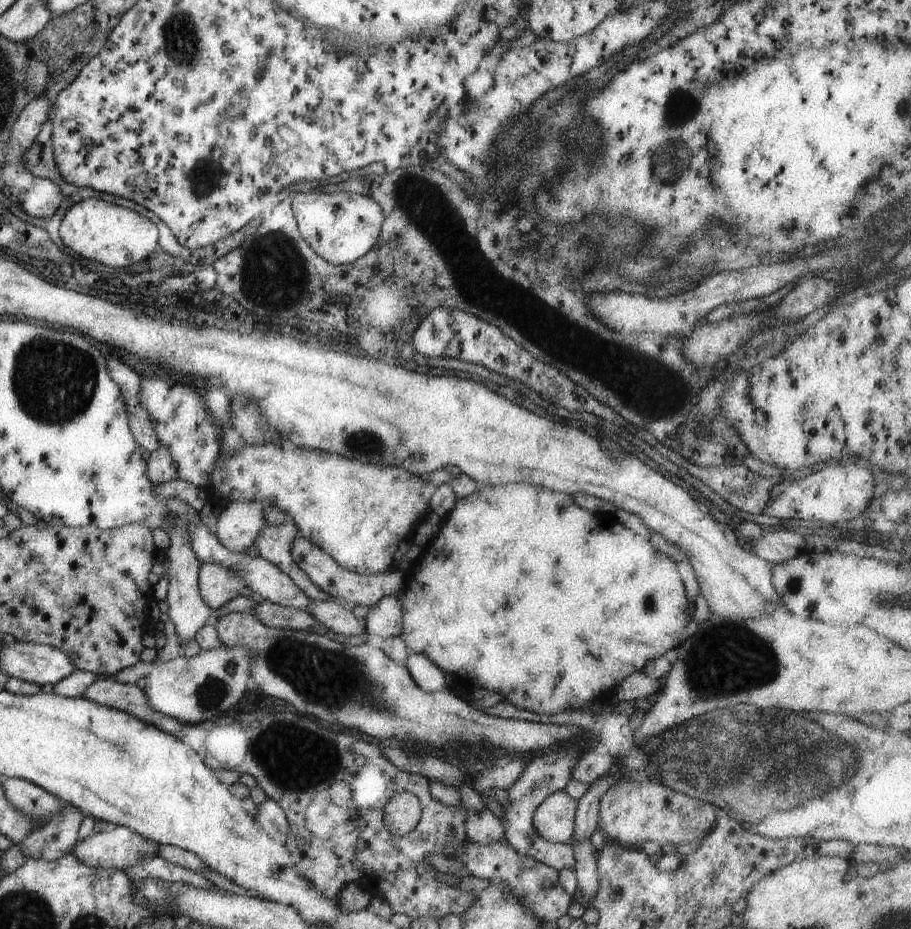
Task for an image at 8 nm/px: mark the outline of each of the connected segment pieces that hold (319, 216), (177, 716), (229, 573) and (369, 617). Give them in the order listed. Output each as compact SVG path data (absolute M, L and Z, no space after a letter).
M297 194L291 206L301 238L319 258L331 264L351 264L355 258L363 256L375 244L383 222L381 208L361 194Z
M217 645L215 648L200 650L192 657L181 655L180 657L168 660L152 662L146 674L146 683L143 688L147 697L149 708L155 712L172 716L175 720L180 720L183 724L197 724L204 720L215 720L222 714L229 712L227 708L233 706L245 692L252 687L250 683L250 658L252 650L245 645Z
M200 563L198 591L211 610L239 596L243 586L246 586L245 581L237 571L217 563Z
M383 595L369 608L364 620L364 631L379 638L398 636L401 630L402 610L396 596Z

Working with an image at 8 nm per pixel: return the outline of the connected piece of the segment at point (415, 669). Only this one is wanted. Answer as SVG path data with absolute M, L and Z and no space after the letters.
M408 653L405 666L419 689L431 692L447 688L440 668L429 662L425 655Z

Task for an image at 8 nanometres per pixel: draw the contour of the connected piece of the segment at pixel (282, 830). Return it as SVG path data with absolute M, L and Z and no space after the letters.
M267 798L255 806L256 814L253 818L256 826L265 831L271 840L284 846L288 835L288 822L283 809L274 800Z

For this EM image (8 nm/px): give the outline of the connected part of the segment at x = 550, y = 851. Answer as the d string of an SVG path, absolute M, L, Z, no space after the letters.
M572 743L563 744L557 750L541 755L533 755L525 760L525 766L519 777L507 789L507 796L502 804L502 815L497 816L503 826L503 840L519 854L534 858L555 870L574 866L573 851L567 843L550 843L542 839L533 830L532 816L541 801L554 792L561 791L570 778L570 772L577 762L577 754L571 749Z

